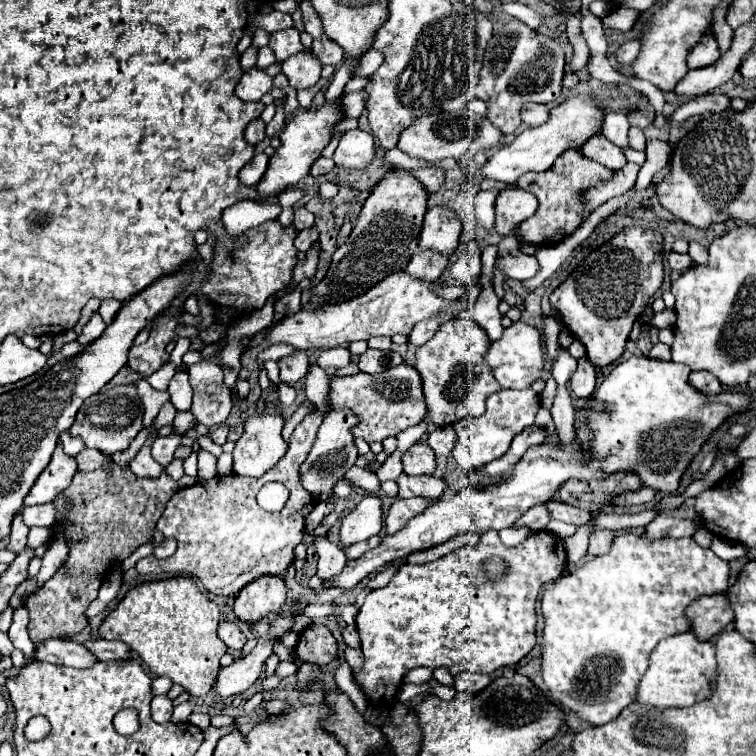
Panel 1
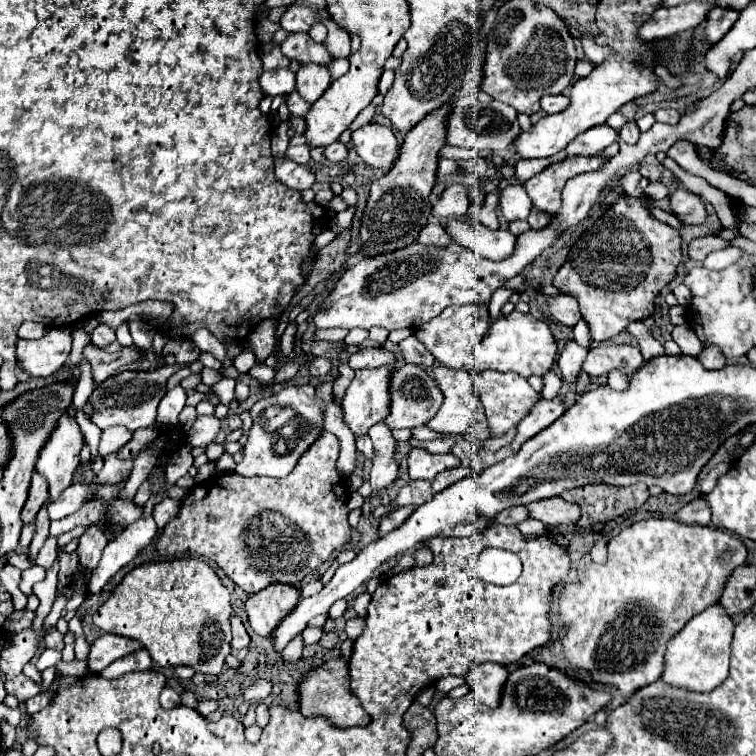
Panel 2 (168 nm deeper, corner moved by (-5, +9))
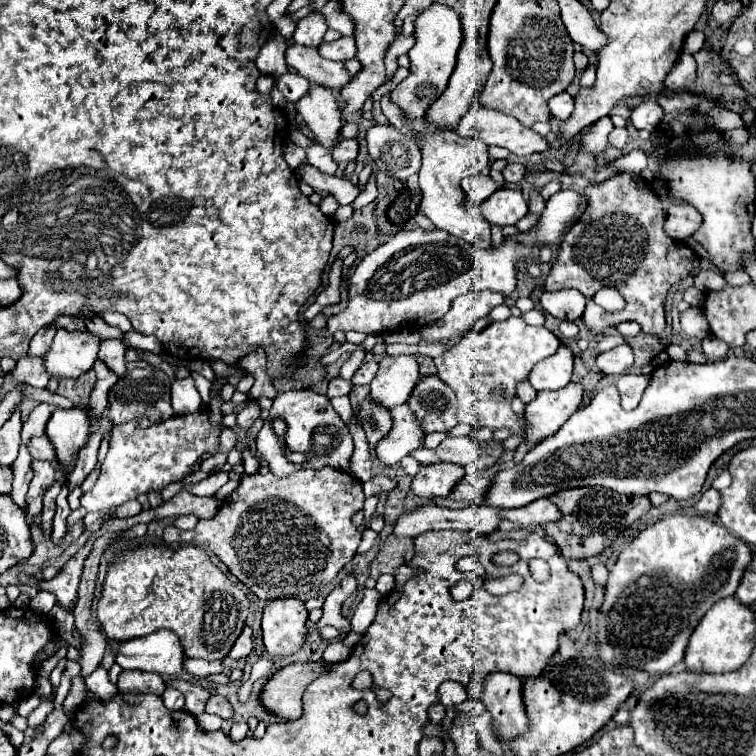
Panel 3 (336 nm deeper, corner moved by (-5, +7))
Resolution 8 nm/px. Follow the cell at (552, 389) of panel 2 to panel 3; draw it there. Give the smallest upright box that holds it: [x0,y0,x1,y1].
[529,347,573,391]

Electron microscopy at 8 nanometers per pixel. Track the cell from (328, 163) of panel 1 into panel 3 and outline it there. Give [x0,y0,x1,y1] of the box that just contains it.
[333,139,359,165]

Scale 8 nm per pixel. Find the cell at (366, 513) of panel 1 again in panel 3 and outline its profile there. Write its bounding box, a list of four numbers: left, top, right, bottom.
[377,403,425,465]

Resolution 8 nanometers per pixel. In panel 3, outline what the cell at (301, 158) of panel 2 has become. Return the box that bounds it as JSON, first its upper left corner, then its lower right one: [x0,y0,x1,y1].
[297,165,359,205]

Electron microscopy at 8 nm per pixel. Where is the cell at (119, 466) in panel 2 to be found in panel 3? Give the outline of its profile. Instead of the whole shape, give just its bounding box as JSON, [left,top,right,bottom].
[81,409,223,511]

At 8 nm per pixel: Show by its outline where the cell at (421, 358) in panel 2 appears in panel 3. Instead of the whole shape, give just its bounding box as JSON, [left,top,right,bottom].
[417,355,437,377]

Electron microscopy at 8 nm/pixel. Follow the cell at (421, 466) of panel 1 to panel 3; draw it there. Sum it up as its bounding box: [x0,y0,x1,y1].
[411,465,463,499]

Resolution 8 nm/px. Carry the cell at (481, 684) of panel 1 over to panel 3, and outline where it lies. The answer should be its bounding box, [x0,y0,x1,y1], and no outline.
[481,673,529,739]

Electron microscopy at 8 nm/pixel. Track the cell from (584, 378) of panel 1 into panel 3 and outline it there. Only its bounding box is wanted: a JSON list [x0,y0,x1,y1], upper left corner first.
[597,345,633,375]

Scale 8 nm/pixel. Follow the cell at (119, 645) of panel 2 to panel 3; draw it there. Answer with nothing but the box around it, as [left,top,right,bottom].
[115,631,185,675]

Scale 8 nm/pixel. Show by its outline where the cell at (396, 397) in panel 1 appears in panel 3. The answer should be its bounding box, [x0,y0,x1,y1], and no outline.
[409,375,459,433]

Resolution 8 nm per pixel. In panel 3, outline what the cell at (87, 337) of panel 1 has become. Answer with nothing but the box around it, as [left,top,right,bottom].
[99,339,127,377]

